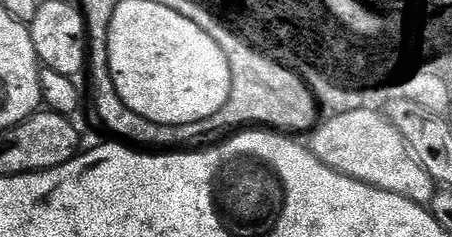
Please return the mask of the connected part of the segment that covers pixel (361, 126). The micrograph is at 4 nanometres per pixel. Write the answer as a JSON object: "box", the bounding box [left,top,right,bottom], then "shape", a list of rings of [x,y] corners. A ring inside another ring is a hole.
{"box":[308,106,436,205],"shape":[[[369,106],[347,108],[339,113],[331,120],[323,119],[313,129],[308,147],[316,159],[354,180],[400,194],[400,198],[408,198],[417,204],[429,205],[436,191],[434,179],[411,154],[404,138],[400,138],[400,130],[396,130],[381,111],[373,112]]]}

